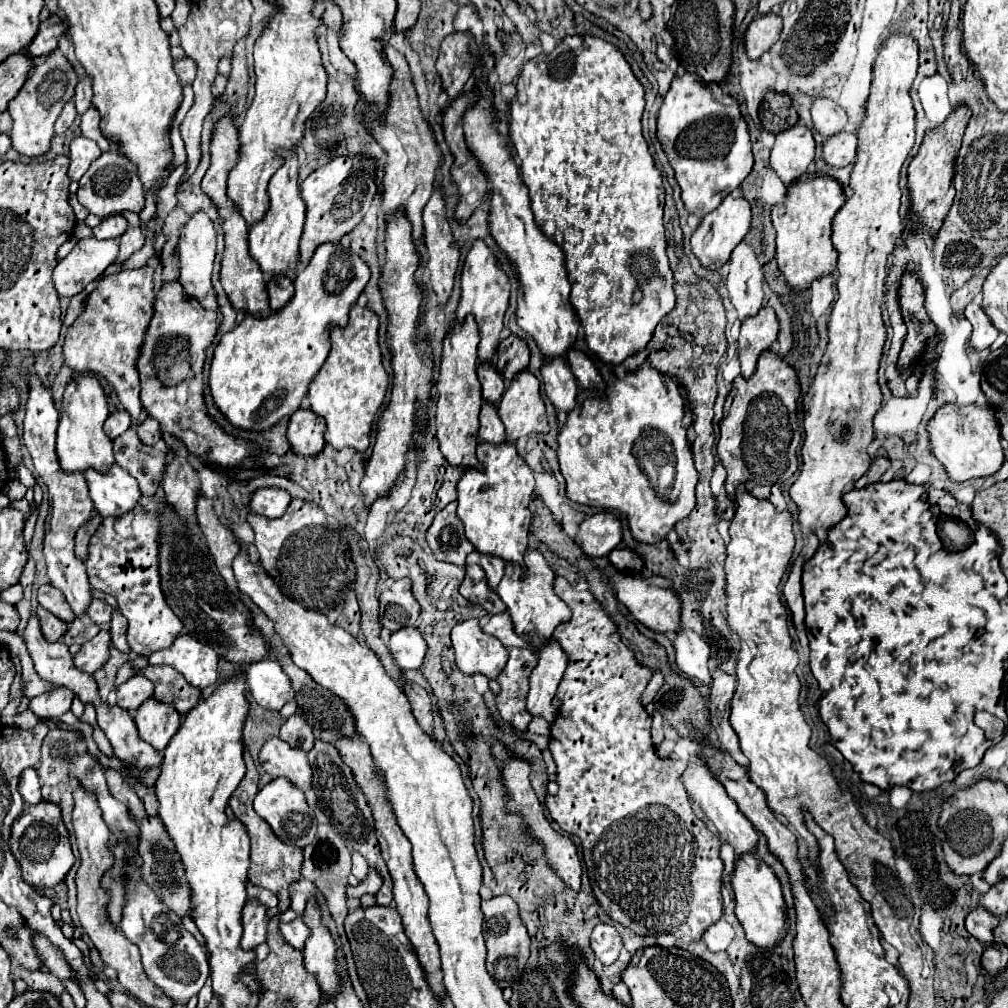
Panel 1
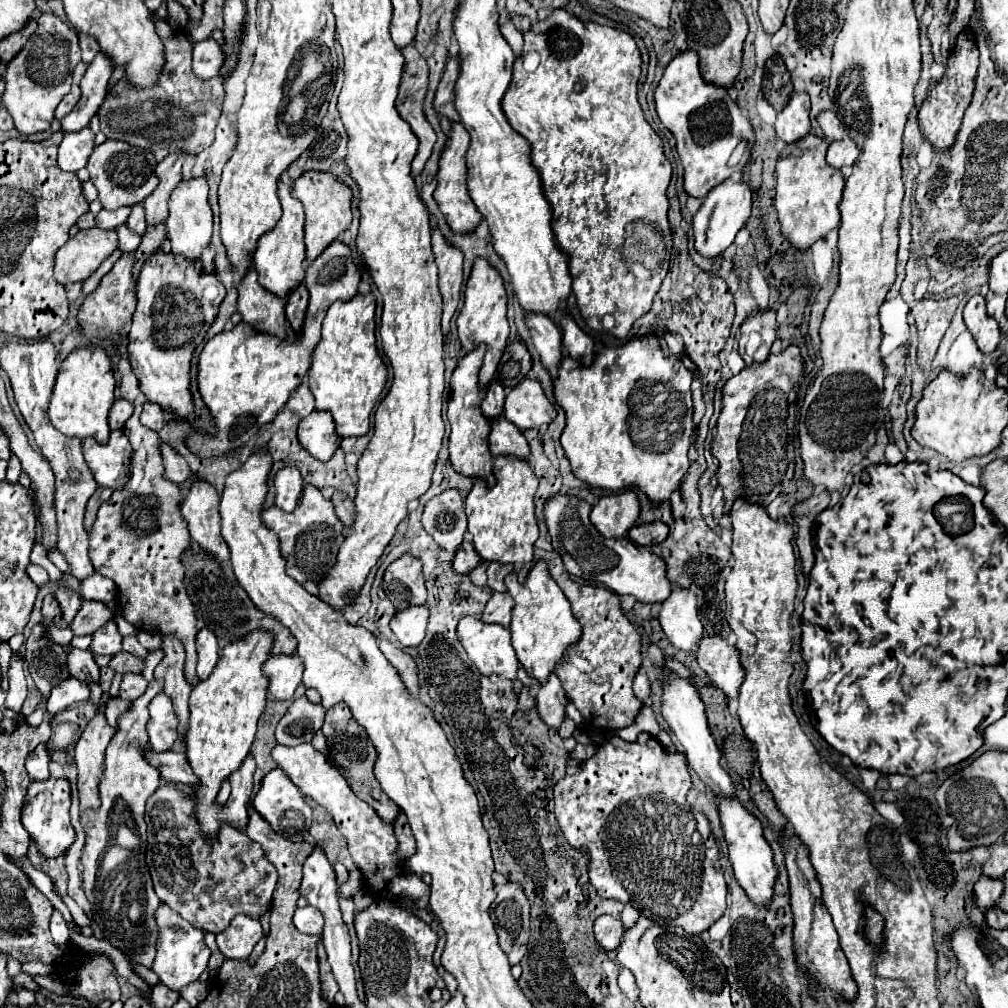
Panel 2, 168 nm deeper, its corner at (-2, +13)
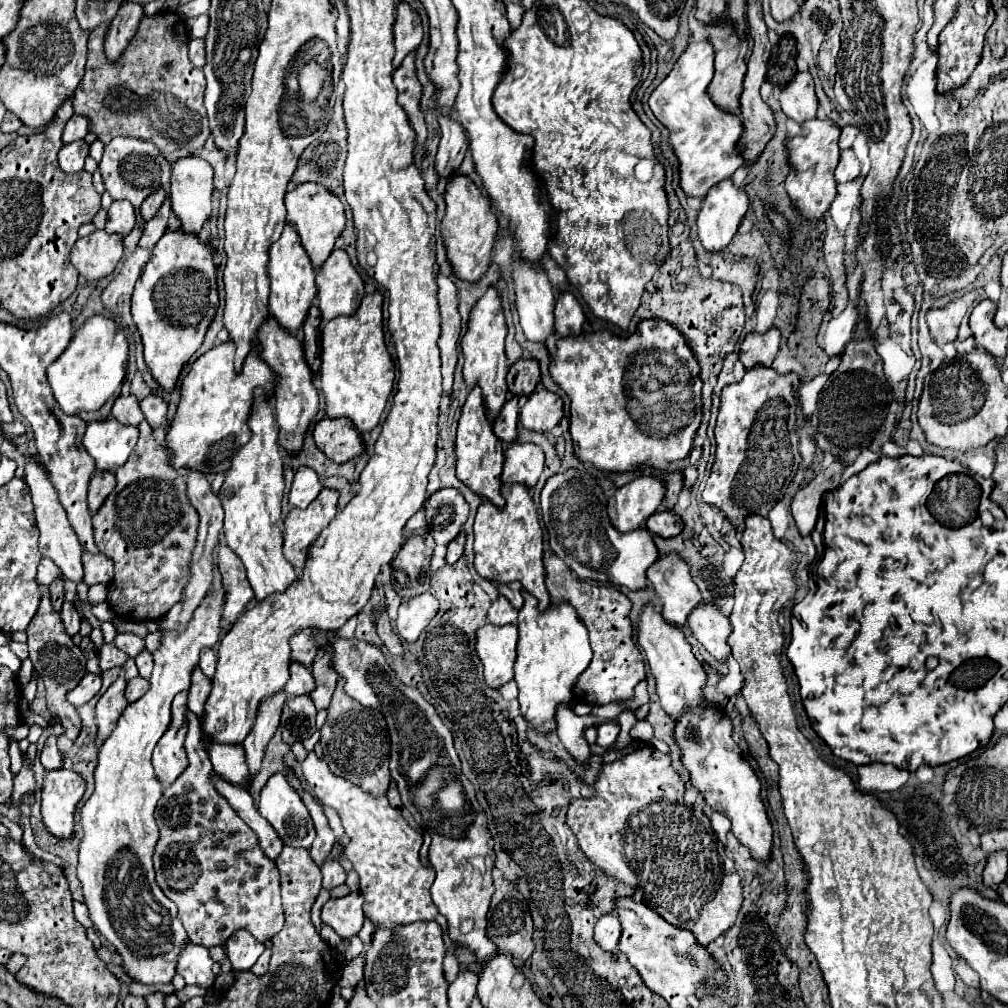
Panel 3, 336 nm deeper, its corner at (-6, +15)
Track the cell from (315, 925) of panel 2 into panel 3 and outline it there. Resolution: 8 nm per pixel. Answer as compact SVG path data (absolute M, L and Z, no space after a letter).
M351 892L343 898L331 898L321 912L321 920L343 938L349 940L351 936L359 934L365 916L363 916L363 896L359 892Z

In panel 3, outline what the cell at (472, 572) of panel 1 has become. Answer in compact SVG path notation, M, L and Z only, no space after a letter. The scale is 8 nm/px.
M459 532L459 536L447 544L447 556L445 556L447 564L455 564L461 558L463 546L465 546L465 532Z

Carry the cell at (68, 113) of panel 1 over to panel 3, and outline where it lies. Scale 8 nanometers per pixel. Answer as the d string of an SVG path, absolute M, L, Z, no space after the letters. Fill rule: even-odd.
M175 12L145 16L117 62L107 60L103 50L109 26L111 22L105 22L89 36L87 72L73 96L75 114L87 116L91 128L101 128L107 120L107 138L99 138L103 144L109 144L115 136L151 140L169 164L201 150L211 134L203 106L205 76L187 58L189 36L183 18ZM151 70L153 74L149 74ZM155 100L159 100L159 120L147 116L147 106Z

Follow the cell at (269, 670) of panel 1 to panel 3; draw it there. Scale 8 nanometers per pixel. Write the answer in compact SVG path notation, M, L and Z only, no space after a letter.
M291 662L291 678L285 684L287 696L311 694L311 690L315 690L315 678L311 676L311 670L299 662Z

